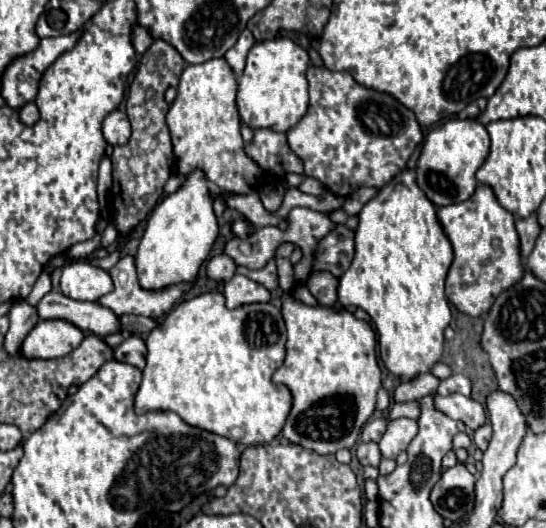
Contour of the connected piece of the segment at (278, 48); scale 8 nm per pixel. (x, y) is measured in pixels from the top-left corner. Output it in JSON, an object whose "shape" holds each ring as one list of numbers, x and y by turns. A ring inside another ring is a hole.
{"shape":[[290,38,262,40,252,46,246,58,246,68,238,80,238,112,250,128,272,128,288,132,308,110,308,52]]}

